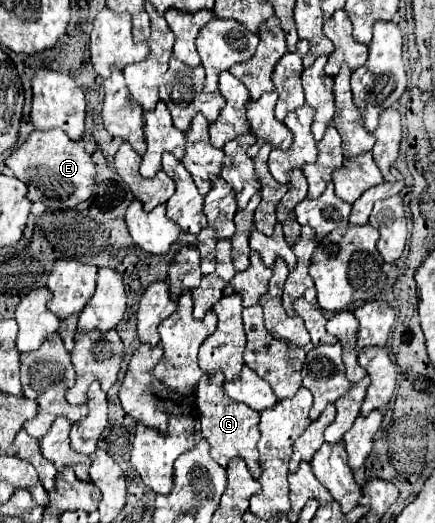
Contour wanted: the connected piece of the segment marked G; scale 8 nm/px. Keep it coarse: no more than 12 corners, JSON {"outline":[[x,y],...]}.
{"outline":[[224,373],[196,391],[202,437],[222,467],[246,461],[260,479],[260,413],[224,395]]}

